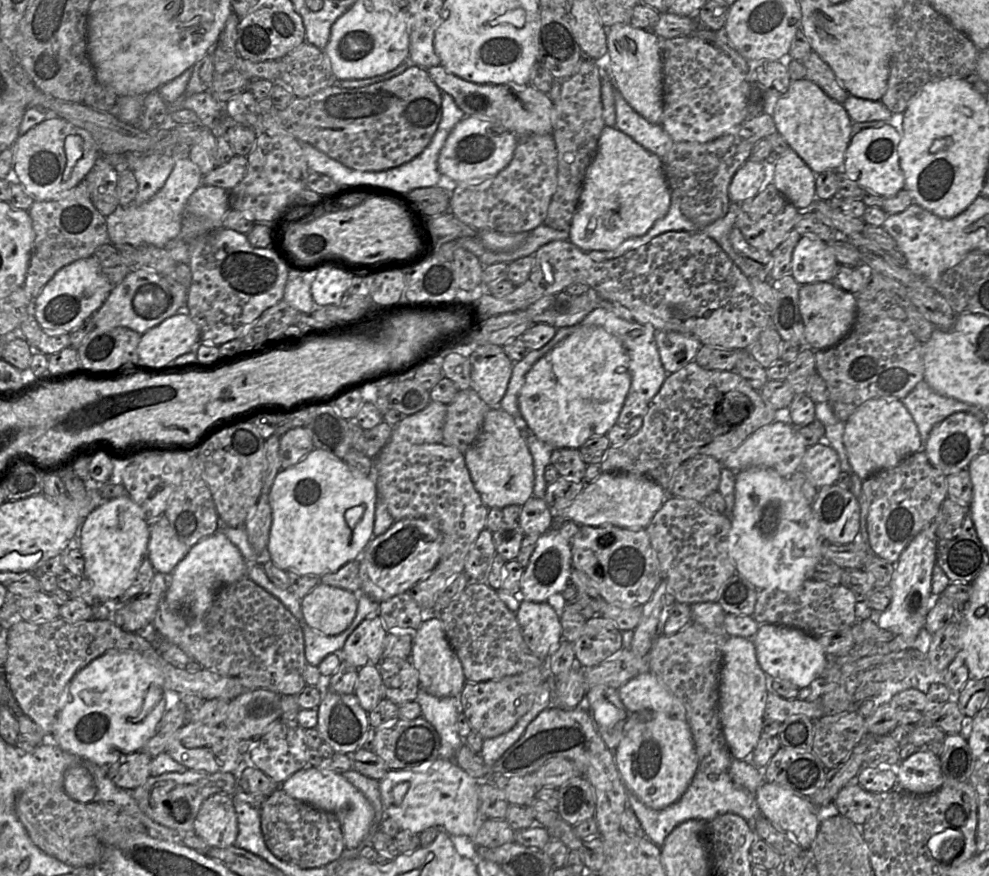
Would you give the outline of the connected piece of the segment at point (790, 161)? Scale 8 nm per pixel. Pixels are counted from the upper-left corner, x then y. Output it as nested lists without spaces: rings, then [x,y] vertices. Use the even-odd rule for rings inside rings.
[[[788,148],[775,164],[773,184],[798,210],[805,209],[816,198],[816,174]]]

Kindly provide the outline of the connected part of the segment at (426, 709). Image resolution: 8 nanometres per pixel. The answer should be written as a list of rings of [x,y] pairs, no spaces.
[[[420,689],[415,701],[420,705],[421,716],[431,723],[439,734],[439,758],[453,760],[464,745],[464,739],[458,734],[457,727],[459,697],[436,697]]]

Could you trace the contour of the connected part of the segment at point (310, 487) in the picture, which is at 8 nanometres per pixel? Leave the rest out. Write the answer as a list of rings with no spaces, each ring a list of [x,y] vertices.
[[[314,449],[305,459],[275,477],[269,492],[272,523],[268,556],[283,571],[323,575],[358,560],[373,538],[377,488],[374,477],[348,466],[343,459]]]

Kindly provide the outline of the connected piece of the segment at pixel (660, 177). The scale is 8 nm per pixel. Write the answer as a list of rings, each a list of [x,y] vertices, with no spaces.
[[[605,126],[599,138],[595,156],[585,172],[579,197],[579,203],[574,213],[571,225],[569,227],[569,241],[584,252],[590,252],[592,250],[597,251],[614,250],[619,245],[621,245],[625,240],[646,234],[657,220],[663,218],[668,213],[670,204],[671,204],[671,193],[664,172],[662,160],[656,154],[646,150],[644,147],[635,142],[630,136],[620,131],[618,128]]]

